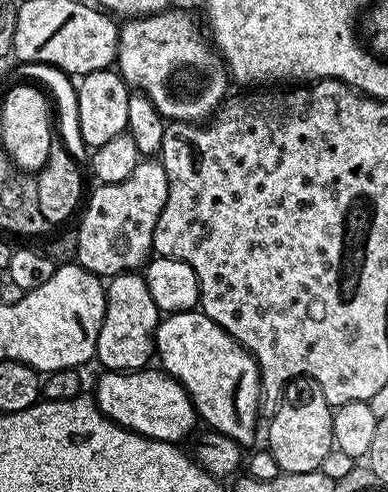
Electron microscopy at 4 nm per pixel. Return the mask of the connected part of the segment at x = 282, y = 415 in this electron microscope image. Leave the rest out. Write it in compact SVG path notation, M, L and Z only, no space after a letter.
M300 377L291 380L283 389L283 397L279 400L279 407L275 410L274 415L270 416L268 425L265 427L265 435L267 431L266 450L273 453L274 459L277 461L280 472L283 473L309 473L310 471L319 470L321 461L325 461L325 457L329 457L329 453L335 446L335 438L333 437L333 421L331 420L333 409L325 401L325 393L321 393L321 385L317 385L317 381Z

